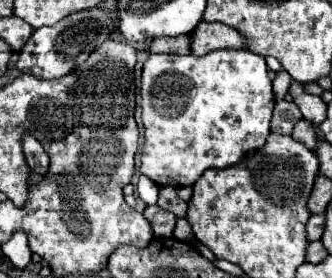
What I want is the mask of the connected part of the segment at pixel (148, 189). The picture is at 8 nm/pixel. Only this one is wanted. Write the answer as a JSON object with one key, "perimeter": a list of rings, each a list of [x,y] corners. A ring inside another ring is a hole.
{"perimeter":[[[139,175],[137,191],[139,191],[139,197],[141,197],[147,205],[155,205],[155,203],[157,203],[157,193],[159,193],[159,187],[157,187],[153,181],[149,181],[145,175]]]}

